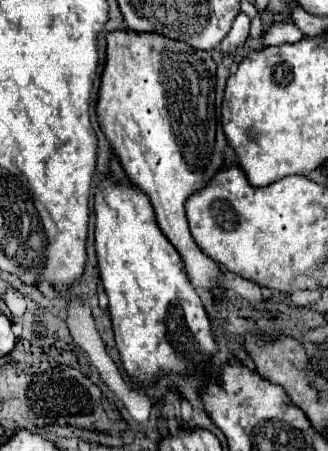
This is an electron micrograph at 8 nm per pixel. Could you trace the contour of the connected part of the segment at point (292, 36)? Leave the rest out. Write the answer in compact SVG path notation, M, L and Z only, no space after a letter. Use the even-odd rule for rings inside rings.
M291 21L271 23L271 27L263 33L263 45L281 45L281 43L295 43L303 37L303 33Z

